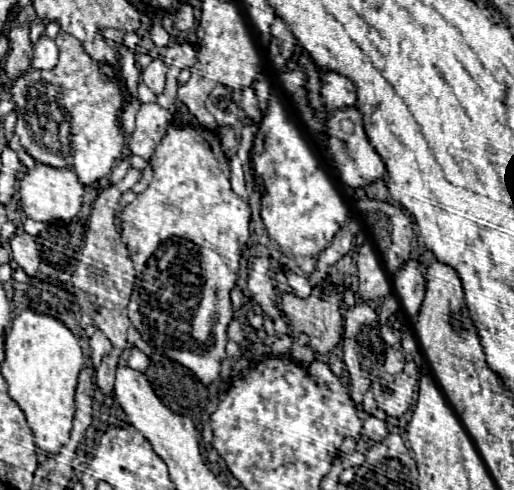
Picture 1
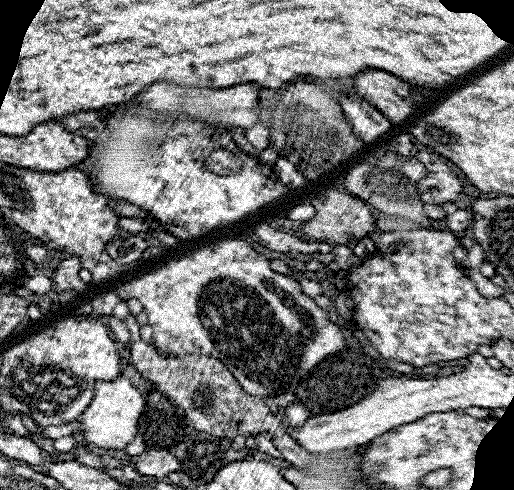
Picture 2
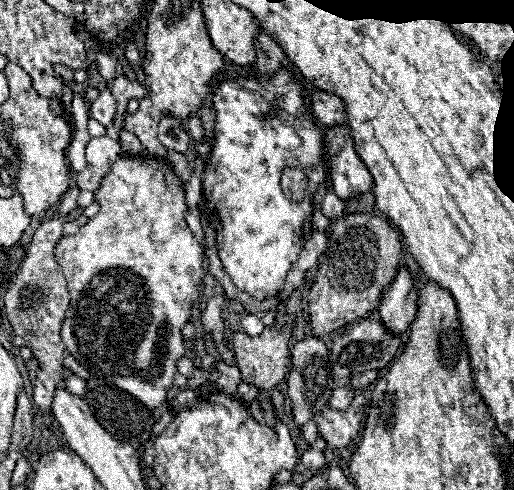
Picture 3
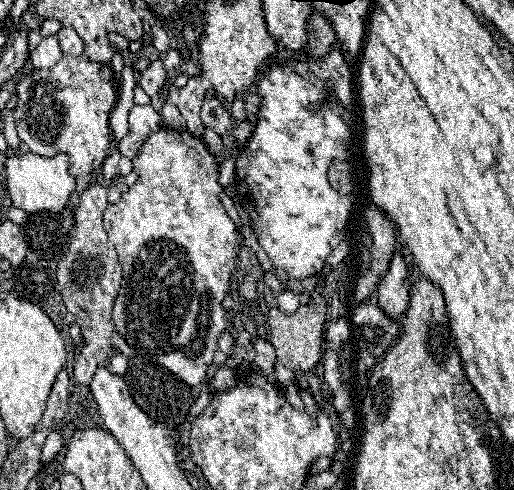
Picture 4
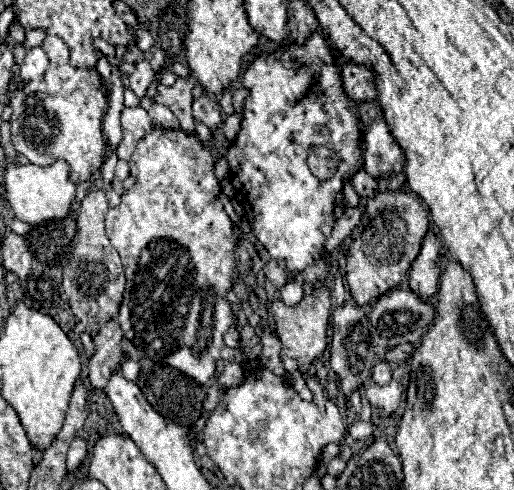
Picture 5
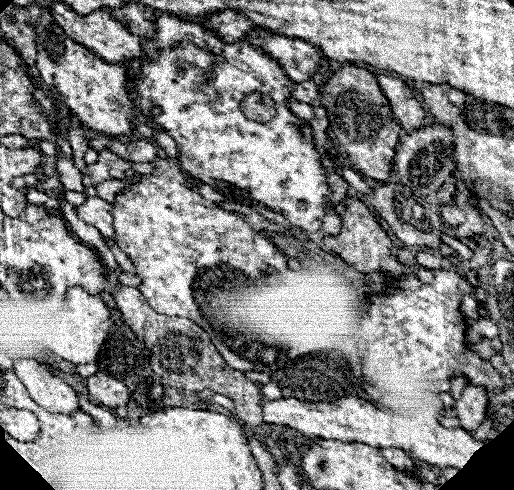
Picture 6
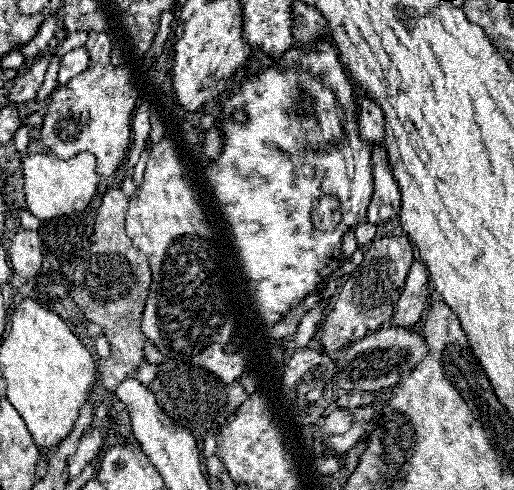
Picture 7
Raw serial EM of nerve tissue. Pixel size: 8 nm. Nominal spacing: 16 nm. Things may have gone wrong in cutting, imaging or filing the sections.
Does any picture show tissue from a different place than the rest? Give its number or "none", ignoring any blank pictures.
none

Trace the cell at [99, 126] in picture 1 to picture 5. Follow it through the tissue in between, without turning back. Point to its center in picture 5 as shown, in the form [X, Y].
[58, 117]

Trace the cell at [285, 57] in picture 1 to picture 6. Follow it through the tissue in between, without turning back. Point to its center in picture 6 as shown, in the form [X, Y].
[137, 18]

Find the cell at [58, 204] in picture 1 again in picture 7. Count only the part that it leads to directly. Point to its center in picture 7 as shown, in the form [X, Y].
[55, 188]

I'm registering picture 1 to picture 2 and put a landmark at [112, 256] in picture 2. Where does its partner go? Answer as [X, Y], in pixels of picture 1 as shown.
[211, 93]

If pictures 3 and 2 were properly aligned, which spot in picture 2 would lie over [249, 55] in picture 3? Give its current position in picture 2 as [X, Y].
[80, 142]

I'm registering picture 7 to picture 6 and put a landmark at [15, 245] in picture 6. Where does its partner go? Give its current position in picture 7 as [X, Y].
[90, 85]

